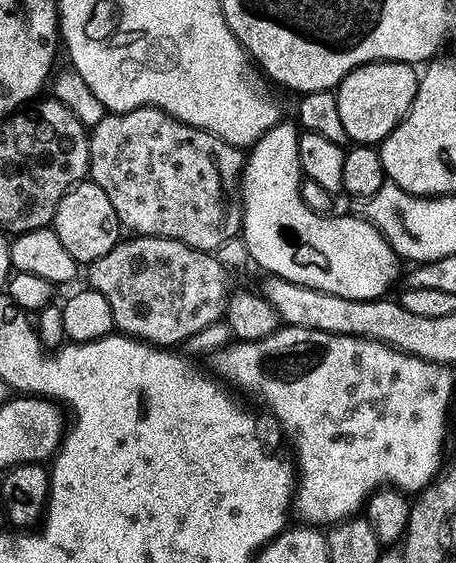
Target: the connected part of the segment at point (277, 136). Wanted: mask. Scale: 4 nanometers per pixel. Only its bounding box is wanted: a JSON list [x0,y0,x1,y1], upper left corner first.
[241,120,401,301]

